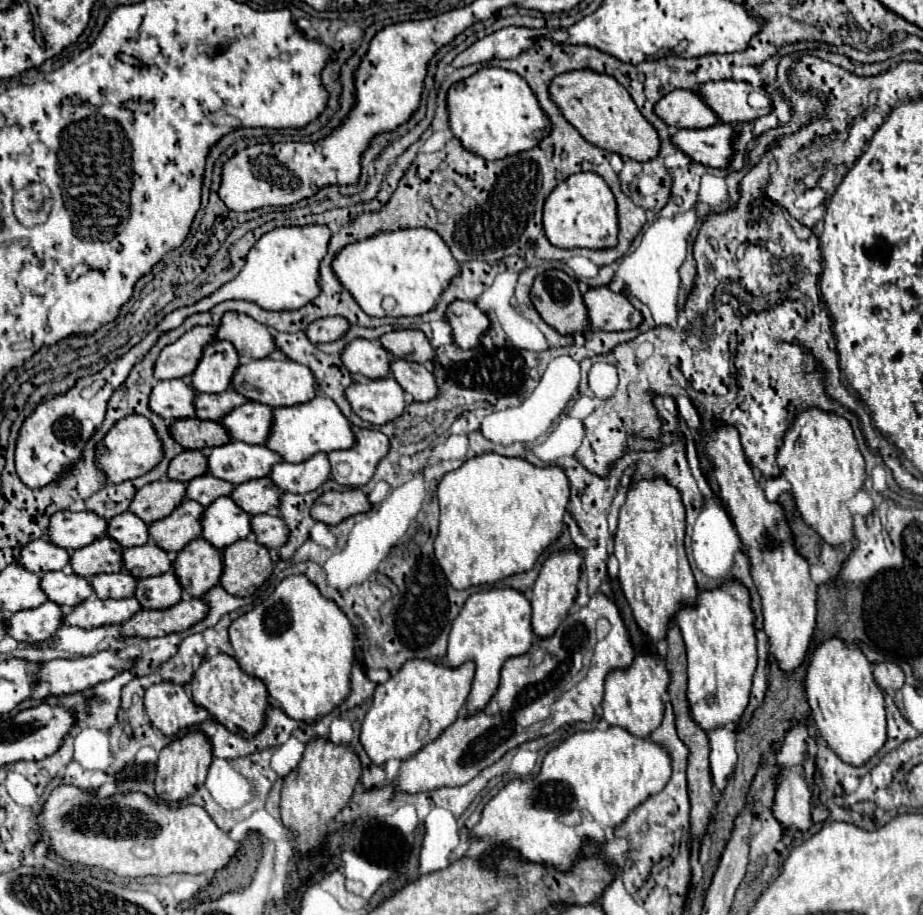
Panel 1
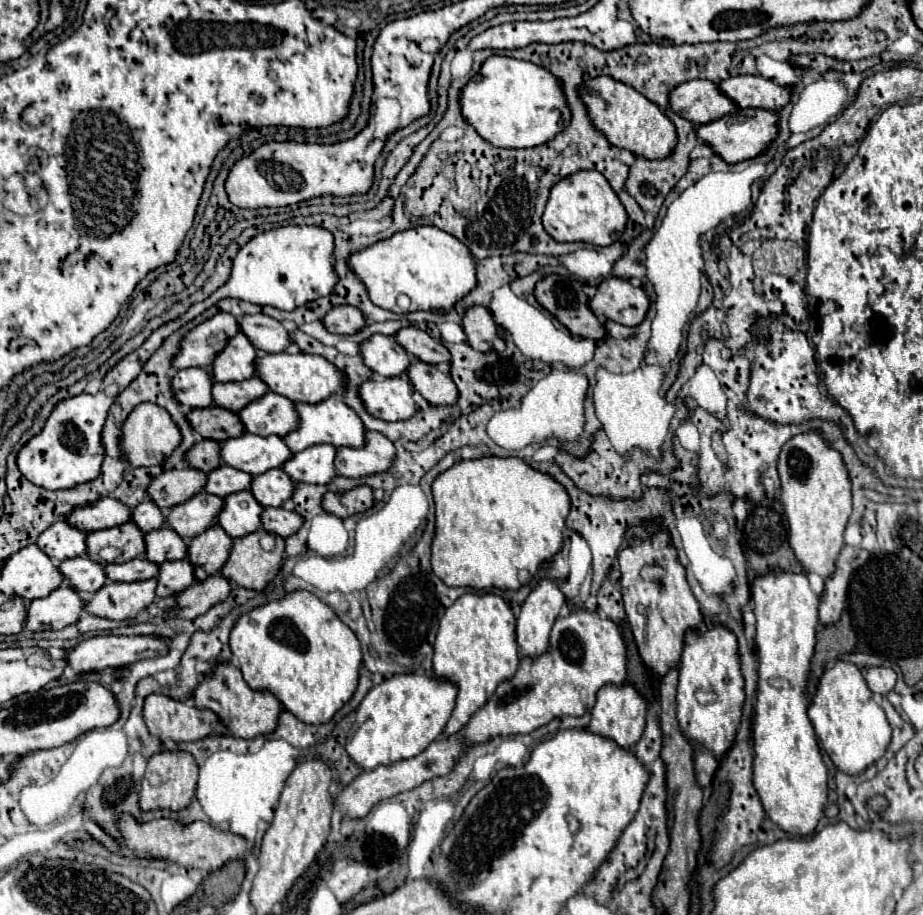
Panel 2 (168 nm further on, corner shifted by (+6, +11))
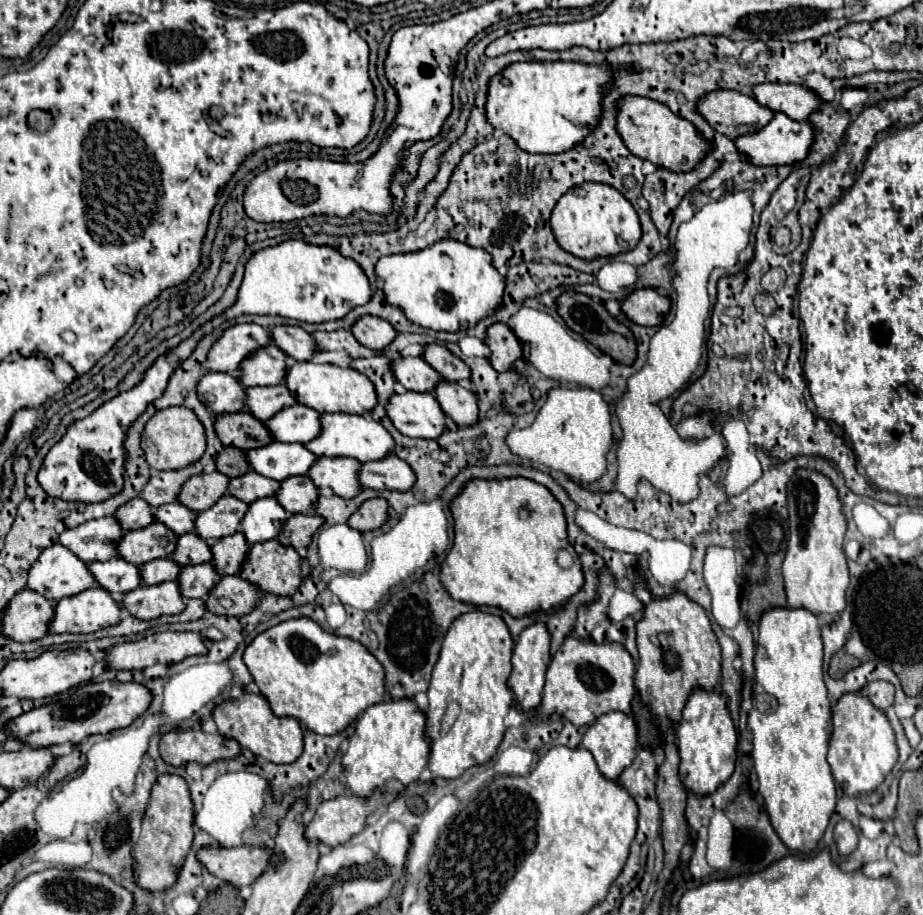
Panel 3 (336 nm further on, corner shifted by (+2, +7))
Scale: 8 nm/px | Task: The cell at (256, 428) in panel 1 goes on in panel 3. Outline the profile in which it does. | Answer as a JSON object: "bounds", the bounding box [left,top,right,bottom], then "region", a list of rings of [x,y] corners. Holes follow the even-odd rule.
{"bounds":[264,404,320,444],"region":[[[292,404],[268,418],[264,426],[278,442],[306,444],[320,432],[320,414],[304,404]]]}

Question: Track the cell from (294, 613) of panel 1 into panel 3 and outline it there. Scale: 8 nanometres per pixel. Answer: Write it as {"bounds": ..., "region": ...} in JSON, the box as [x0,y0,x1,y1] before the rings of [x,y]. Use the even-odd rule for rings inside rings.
{"bounds":[242,616,384,734],"region":[[[308,616],[264,630],[246,646],[242,658],[272,712],[292,716],[318,734],[344,730],[360,712],[384,700],[382,664],[360,642],[328,634]]]}

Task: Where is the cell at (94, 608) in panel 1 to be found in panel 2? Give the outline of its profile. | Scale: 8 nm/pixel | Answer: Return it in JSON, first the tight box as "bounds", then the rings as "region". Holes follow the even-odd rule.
{"bounds":[86,580,158,620],"region":[[[142,580],[132,584],[108,582],[100,588],[92,600],[86,602],[86,610],[96,616],[126,620],[134,618],[138,612],[146,610],[156,600],[156,584],[158,580]]]}

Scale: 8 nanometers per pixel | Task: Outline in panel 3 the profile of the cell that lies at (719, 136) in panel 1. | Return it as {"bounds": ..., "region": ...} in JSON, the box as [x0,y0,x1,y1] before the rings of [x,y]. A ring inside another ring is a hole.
{"bounds":[734,112,814,166],"region":[[[776,112],[774,118],[764,128],[734,138],[734,146],[738,148],[740,154],[746,156],[746,160],[750,164],[782,166],[782,164],[794,164],[794,162],[804,160],[812,146],[812,140],[814,140],[814,130],[808,122],[796,122],[796,120],[790,120],[788,116]]]}

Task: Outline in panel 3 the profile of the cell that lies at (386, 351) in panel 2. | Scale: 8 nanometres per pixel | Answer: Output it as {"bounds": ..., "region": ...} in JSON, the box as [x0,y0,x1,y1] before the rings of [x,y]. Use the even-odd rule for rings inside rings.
{"bounds":[390,356,440,392],"region":[[[398,356],[396,360],[392,360],[390,370],[406,390],[414,392],[432,392],[440,380],[438,372],[420,356]]]}

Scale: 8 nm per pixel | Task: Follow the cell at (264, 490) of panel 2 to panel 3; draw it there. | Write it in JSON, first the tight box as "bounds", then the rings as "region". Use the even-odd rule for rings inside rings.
{"bounds":[274,476,318,514],"region":[[[290,476],[288,480],[280,482],[280,490],[274,494],[274,498],[286,512],[298,514],[312,508],[318,498],[318,488],[312,484],[312,480],[308,480],[308,476]]]}

